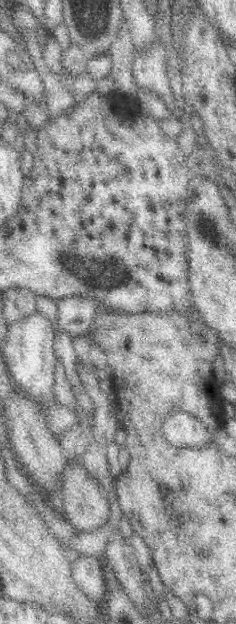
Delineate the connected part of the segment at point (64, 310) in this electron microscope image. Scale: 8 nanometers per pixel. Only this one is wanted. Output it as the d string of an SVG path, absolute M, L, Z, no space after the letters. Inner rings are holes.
M69 296L57 302L57 324L74 338L88 333L98 317L100 302L93 296Z

